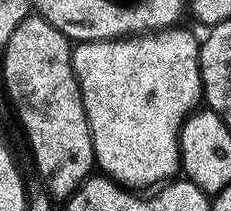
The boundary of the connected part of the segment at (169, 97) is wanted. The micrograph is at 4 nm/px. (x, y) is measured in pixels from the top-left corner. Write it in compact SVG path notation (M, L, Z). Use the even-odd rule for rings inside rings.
M168 29L158 33L148 33L130 39L113 39L109 43L80 43L73 50L73 65L75 75L79 79L79 88L83 94L85 113L89 117L89 125L93 133L93 145L95 146L95 162L98 170L108 179L121 184L136 193L144 189L155 189L168 181L174 180L180 174L179 138L187 124L189 116L200 110L203 98L203 82L201 81L201 65L199 64L200 36L191 31L179 31L180 29Z

